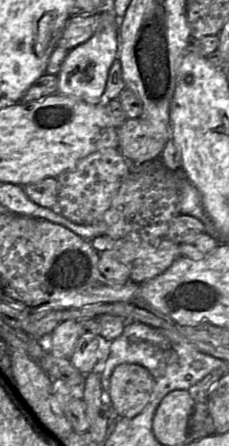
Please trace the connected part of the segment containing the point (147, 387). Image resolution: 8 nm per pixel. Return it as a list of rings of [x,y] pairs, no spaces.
[[[121,363],[111,374],[108,396],[119,416],[131,418],[147,406],[153,387],[154,380],[147,368]]]

